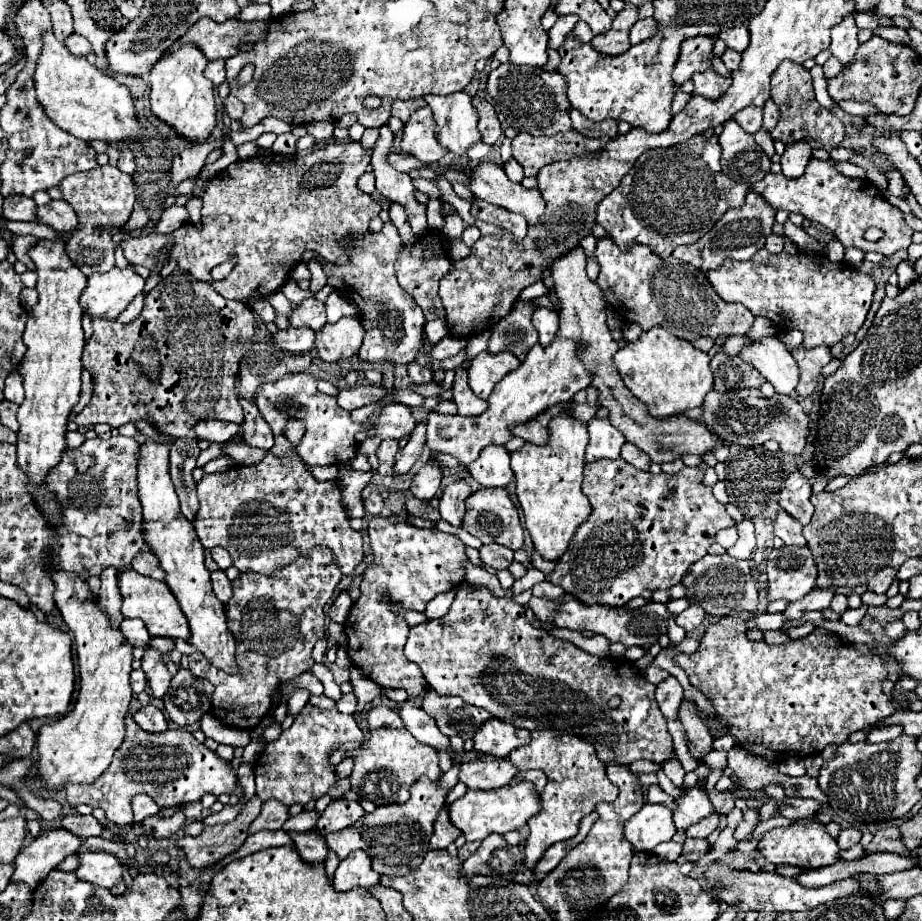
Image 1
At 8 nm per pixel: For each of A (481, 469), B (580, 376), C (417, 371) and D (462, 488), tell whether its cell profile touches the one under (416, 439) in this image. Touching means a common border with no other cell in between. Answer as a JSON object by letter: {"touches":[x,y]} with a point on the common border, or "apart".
{"A":"apart","B":{"touches":[424,434]},"C":"apart","D":"apart"}

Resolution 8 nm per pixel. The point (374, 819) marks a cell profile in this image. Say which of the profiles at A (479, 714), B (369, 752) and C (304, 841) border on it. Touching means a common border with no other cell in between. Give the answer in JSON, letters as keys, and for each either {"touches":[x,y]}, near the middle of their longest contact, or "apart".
{"A":"apart","B":{"touches":[408,790]},"C":{"touches":[325,841]}}

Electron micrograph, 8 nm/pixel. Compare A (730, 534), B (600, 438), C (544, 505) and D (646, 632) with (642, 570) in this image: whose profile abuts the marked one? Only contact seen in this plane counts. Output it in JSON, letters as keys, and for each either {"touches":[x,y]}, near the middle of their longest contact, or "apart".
{"A":{"touches":[722,530]},"B":{"touches":[603,459]},"C":{"touches":[585,519]},"D":{"touches":[593,604]}}

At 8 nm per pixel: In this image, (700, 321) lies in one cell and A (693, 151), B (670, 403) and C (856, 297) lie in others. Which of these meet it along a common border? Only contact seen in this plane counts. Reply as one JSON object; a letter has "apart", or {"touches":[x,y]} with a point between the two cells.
{"A":{"touches":[637,243]},"B":{"touches":[669,332]},"C":{"touches":[726,300]}}

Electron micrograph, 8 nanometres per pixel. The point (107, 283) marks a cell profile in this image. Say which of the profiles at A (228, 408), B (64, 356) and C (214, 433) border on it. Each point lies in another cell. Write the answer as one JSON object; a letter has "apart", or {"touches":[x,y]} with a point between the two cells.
{"A":{"touches":[104,318]},"B":{"touches":[81,293]},"C":"apart"}

